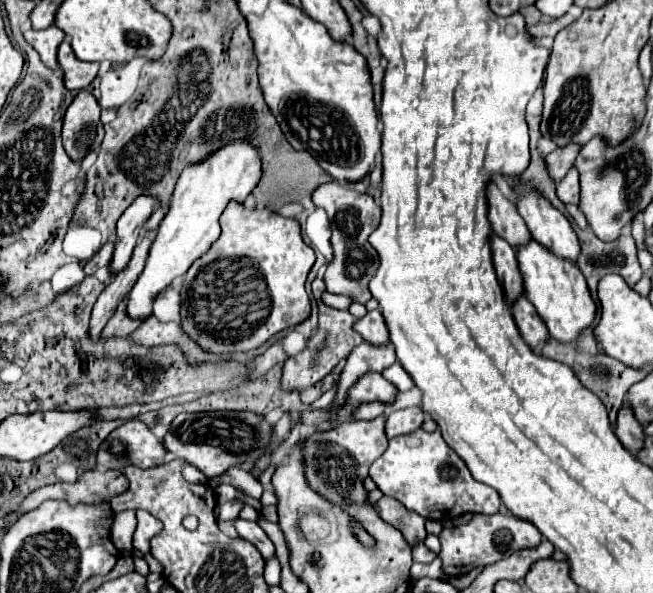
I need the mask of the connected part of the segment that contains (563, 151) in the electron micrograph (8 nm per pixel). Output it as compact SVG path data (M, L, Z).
M566 145L566 147L558 147L556 151L552 151L550 155L546 155L546 163L548 163L548 171L550 175L560 181L572 167L574 167L574 159L578 157L578 151L582 147L580 145Z

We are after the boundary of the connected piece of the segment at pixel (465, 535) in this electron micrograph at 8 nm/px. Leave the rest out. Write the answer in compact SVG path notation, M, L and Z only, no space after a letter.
M472 515L472 519L464 525L458 525L454 529L442 529L440 559L444 563L444 573L448 577L458 577L466 575L472 567L486 567L490 563L496 563L518 549L536 547L540 539L540 531L530 521L522 521L514 515Z

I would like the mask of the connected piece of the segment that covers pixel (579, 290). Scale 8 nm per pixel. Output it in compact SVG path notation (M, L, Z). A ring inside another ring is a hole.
M530 239L526 245L516 247L516 257L524 281L524 295L530 299L530 303L546 323L550 337L562 343L574 341L580 331L594 321L596 315L596 303L590 297L586 279L582 277L580 269L568 259L554 255L548 247L538 245L538 241L534 239Z

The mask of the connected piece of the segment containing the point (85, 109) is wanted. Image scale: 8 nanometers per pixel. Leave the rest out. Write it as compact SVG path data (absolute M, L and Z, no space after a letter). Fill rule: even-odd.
M82 89L64 115L64 149L74 161L78 161L84 159L96 145L100 145L102 137L104 127L100 123L100 105L90 91Z

